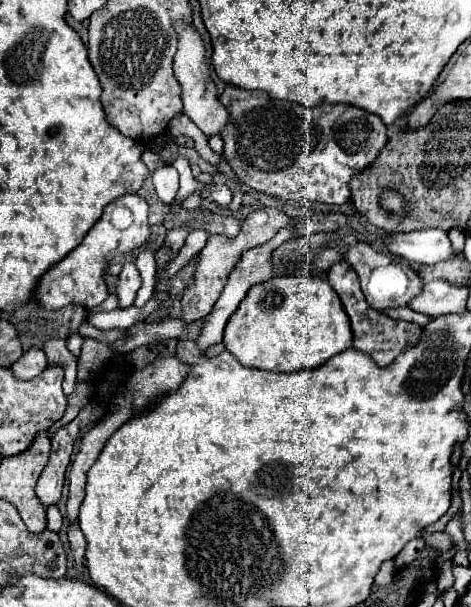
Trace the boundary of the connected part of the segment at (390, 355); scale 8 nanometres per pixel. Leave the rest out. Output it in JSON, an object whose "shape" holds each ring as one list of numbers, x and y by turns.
{"shape":[[338,262,330,268,328,272,328,282,330,286,336,290,336,294,340,296,344,310,350,318,352,324,352,332,354,332,354,348,360,352,368,352,368,356,376,362,376,366,388,366,396,360,396,356,400,352,404,352,408,346,414,346,420,340,420,326,412,324,412,322,404,322,404,320,394,320,378,310,372,310,360,290,360,280,356,270,348,264,348,262]]}

